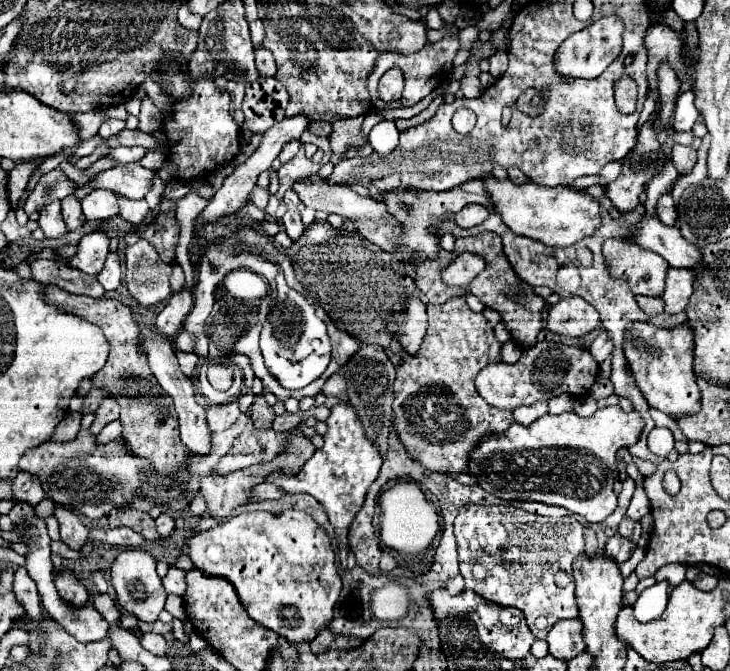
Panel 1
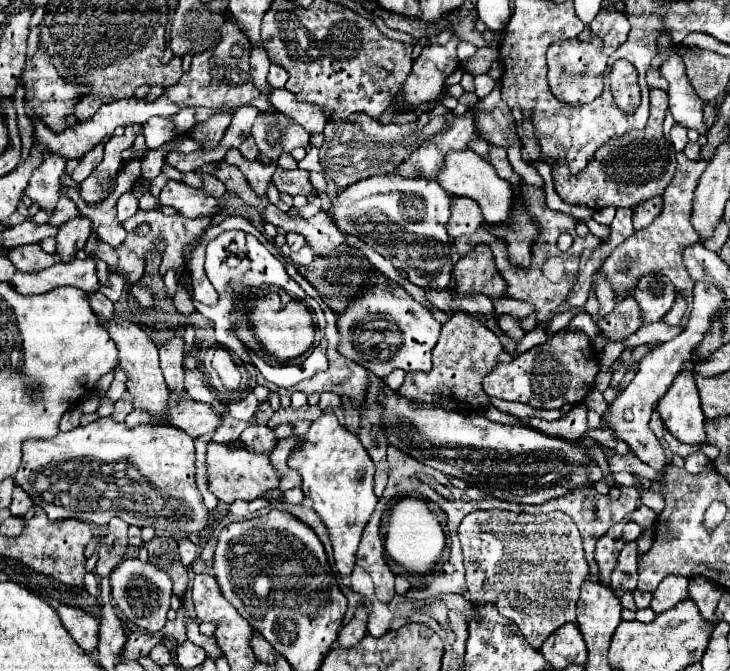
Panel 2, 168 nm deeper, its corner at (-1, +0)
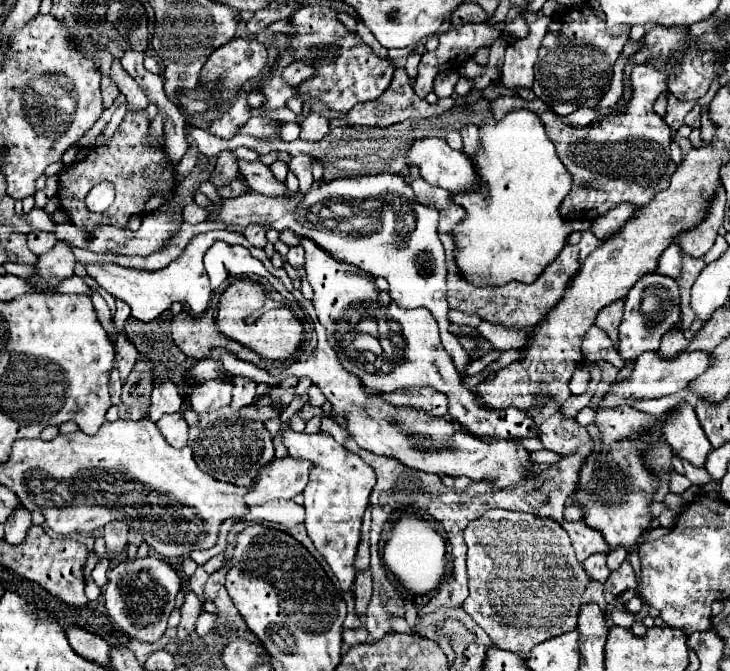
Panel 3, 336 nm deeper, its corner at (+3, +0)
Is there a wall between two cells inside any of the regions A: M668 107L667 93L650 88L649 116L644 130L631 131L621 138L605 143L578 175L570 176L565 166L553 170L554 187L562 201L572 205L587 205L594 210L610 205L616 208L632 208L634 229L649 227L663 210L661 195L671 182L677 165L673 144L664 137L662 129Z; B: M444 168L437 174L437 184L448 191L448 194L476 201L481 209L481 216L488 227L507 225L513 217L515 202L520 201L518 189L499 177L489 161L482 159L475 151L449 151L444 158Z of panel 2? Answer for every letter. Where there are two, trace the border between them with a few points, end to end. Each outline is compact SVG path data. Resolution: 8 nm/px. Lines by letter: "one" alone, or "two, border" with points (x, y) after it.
A: two, border (660, 195), (644, 199), (632, 209)
B: one

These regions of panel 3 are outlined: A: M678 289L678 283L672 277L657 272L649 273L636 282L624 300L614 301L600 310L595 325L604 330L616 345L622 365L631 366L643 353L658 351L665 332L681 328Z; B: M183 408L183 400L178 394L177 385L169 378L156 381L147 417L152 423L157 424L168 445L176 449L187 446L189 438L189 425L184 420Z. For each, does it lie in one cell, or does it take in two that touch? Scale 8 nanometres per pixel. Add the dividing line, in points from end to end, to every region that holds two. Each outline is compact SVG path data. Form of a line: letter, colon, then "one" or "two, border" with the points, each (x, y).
A: two, border (624, 300), (623, 313), (617, 329), (616, 344)
B: two, border (181, 412), (176, 411), (164, 414), (157, 423)

